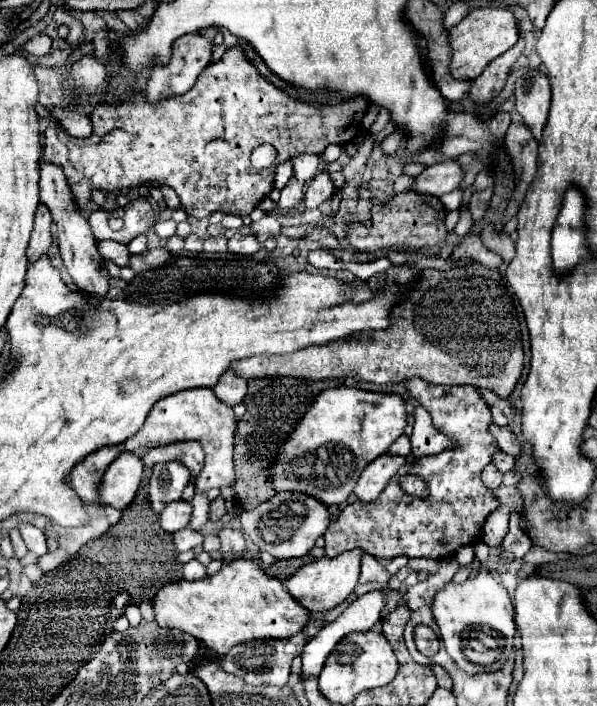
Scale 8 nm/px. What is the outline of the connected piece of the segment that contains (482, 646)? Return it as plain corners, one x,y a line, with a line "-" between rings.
480,568
480,572
472,578
468,578
462,584
446,584
444,588
440,588
434,596
434,620
440,628
440,636
444,642
446,652
450,654
450,658
468,674
482,674
482,672
494,672
498,670
498,664
502,660
502,664
508,660
506,650
514,648
514,634
516,634
516,626
514,626
514,606
512,600
506,592
506,588
502,584
498,584
490,572
486,568

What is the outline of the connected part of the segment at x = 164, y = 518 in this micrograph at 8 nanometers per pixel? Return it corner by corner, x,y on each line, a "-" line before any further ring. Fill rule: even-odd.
184,500
170,502
170,504
166,506
166,510
160,514
160,526
162,526
166,532
182,530
182,528
188,526
190,512
192,512
190,502
184,502

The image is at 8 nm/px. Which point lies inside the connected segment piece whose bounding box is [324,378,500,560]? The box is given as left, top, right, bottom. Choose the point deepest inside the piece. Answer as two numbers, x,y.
396,523

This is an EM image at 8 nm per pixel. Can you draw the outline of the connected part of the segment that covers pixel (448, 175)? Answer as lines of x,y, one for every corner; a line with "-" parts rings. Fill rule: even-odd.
446,160
434,166
428,166
420,176
414,178
412,192
430,194
440,198
442,194
448,194
458,188
462,180
462,168
454,160

